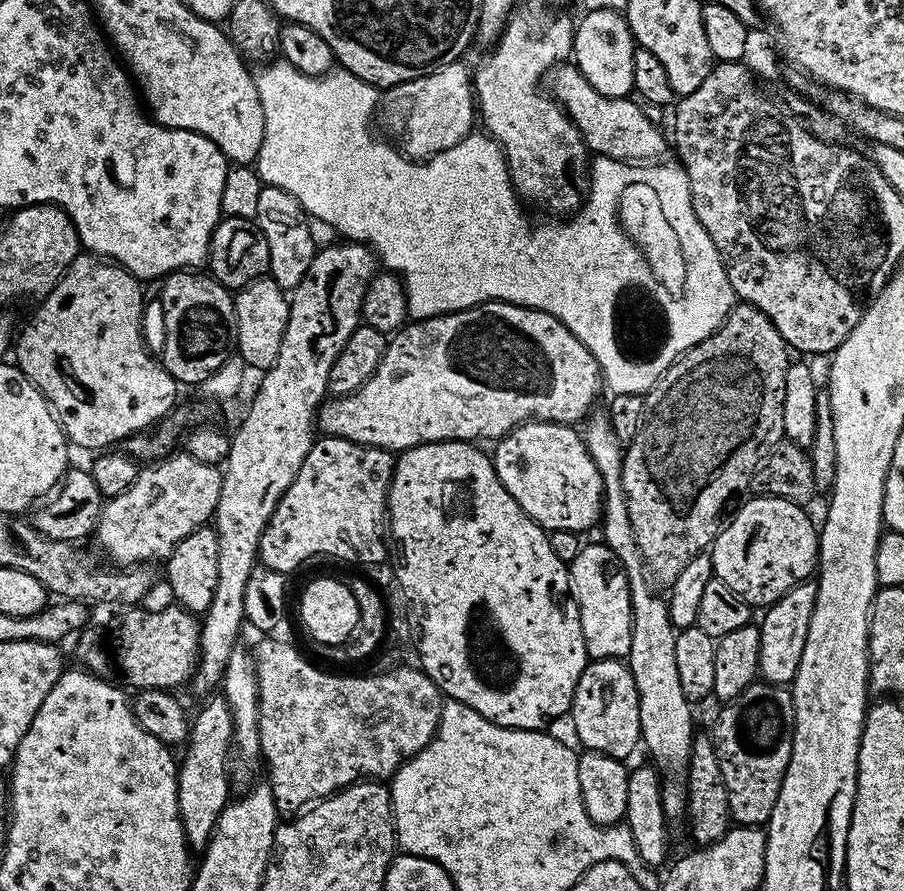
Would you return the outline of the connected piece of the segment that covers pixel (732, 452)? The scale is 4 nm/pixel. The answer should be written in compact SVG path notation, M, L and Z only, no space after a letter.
M736 302L728 311L728 319L715 332L710 333L705 340L698 342L689 352L678 357L660 375L658 383L644 396L644 421L638 434L634 434L634 438L623 449L624 461L622 462L620 481L626 498L626 514L630 514L634 542L640 551L640 561L644 564L645 573L657 585L671 586L674 578L678 578L678 573L689 564L690 558L711 549L713 542L716 541L718 534L724 528L726 518L731 517L740 507L741 497L745 495L743 492L749 491L754 470L770 454L770 450L775 444L784 439L782 398L786 398L786 370L790 363L788 355L790 355L790 349L785 344L782 334L778 334L774 322L770 322L770 318L766 318L766 314L762 314L762 310L758 310L752 304Z

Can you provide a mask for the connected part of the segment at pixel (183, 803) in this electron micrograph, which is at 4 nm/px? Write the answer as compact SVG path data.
M209 695L209 700L197 710L196 716L194 712L191 717L188 739L183 749L184 757L179 757L176 774L180 821L184 827L184 837L188 839L189 849L196 854L203 853L207 848L220 811L230 803L228 788L230 789L230 749L233 747L232 719L223 695L212 695Z

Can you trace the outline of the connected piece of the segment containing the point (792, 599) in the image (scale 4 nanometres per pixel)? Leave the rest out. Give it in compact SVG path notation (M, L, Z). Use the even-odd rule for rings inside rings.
M809 578L803 584L795 584L781 600L763 609L764 617L758 620L758 666L759 675L767 683L788 686L798 674L798 662L802 662L802 650L806 650L806 634L810 634L810 618L814 614L815 601L816 580Z

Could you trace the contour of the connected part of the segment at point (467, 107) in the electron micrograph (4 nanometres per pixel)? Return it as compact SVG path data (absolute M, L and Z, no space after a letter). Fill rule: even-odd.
M464 62L447 64L436 72L395 84L387 89L386 96L390 103L396 104L387 135L396 136L400 151L417 162L445 152L473 131L474 88L470 83L470 68Z

